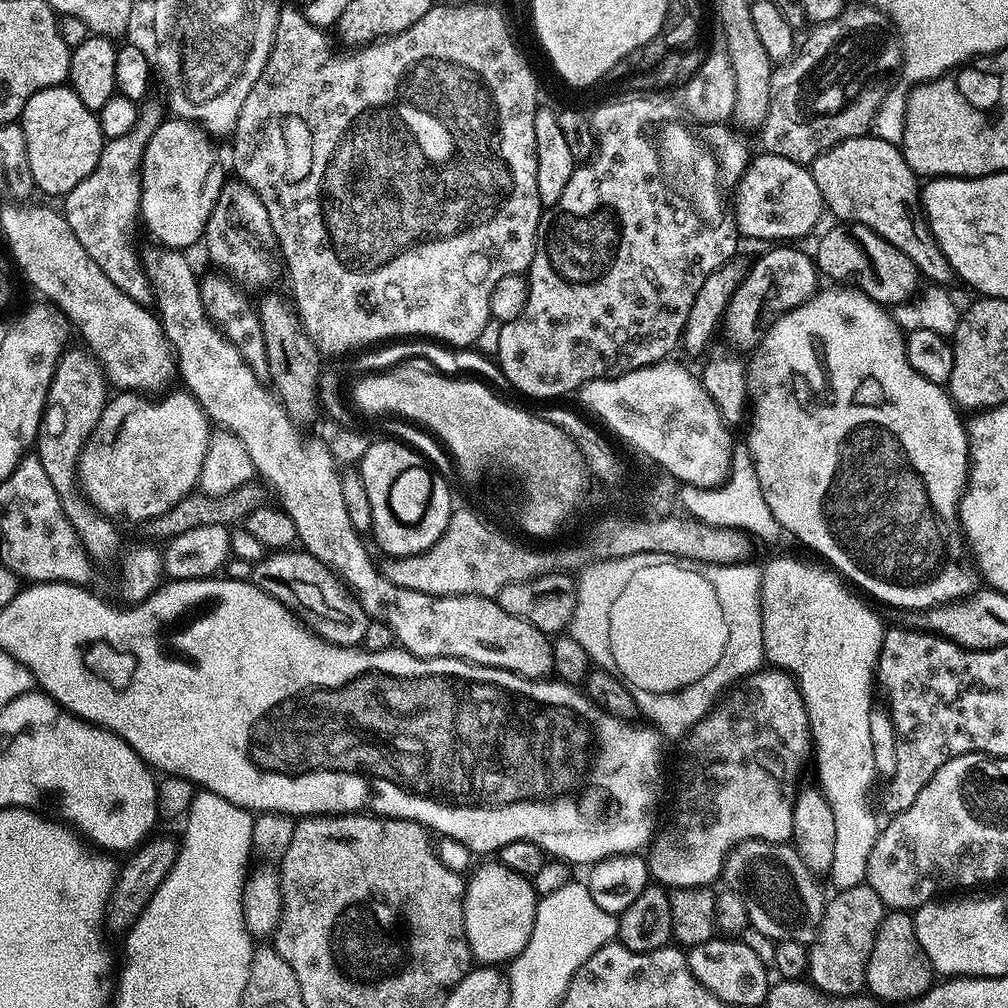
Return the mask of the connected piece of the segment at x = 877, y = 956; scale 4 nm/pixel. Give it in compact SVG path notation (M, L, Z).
M889 911L878 926L878 934L874 938L874 950L870 950L864 982L867 991L881 1002L916 1000L932 987L934 969L930 958L926 958L926 950L922 950L922 942L918 942L916 921L907 911Z

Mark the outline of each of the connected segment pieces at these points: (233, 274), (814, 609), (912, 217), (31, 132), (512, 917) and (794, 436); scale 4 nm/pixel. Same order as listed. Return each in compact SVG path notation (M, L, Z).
M232 178L229 184L219 185L220 193L214 202L214 210L206 222L206 230L202 248L208 251L208 256L217 264L221 273L227 274L237 285L245 289L268 288L282 280L282 257L276 243L276 236L270 226L270 214L266 214L266 206L262 206L262 198L250 190L239 178Z
M780 556L777 560L772 560L768 565L763 565L761 574L760 574L760 609L762 610L762 642L764 643L764 658L765 661L771 667L781 669L785 672L791 672L793 676L796 678L797 684L800 685L800 693L802 694L802 698L804 699L804 705L806 706L806 714L808 715L808 729L812 732L812 742L814 745L814 764L816 760L816 776L820 781L818 781L818 787L821 792L824 793L824 797L826 798L826 802L830 802L830 810L834 814L834 866L832 867L830 873L830 879L832 879L833 889L839 890L841 888L853 888L854 886L858 886L859 884L865 883L867 874L868 874L868 863L870 862L870 850L874 850L874 842L880 836L880 830L882 827L881 821L876 821L876 816L872 813L871 808L868 806L868 791L872 788L872 783L875 780L878 780L878 773L876 771L876 767L874 766L874 750L872 748L872 743L870 739L870 710L874 706L874 700L872 700L872 684L874 688L874 681L877 679L876 674L876 664L880 660L880 647L882 646L882 638L884 637L884 633L886 631L886 624L883 624L880 621L880 616L875 612L872 608L867 608L866 605L863 604L862 601L858 600L846 587L848 587L837 575L834 575L831 571L826 572L822 568L815 568L812 564L806 564L802 560L795 560L792 556Z
M865 134L844 140L835 144L830 150L822 153L817 160L812 161L810 171L821 191L823 207L836 215L835 219L850 224L861 224L874 230L890 246L902 250L910 262L919 270L921 277L933 285L945 283L944 272L948 268L948 260L942 254L927 220L922 215L922 184L915 172L906 162L903 151L897 145L886 142L882 138Z
M67 86L47 88L30 102L26 102L19 118L20 129L26 134L26 158L30 158L30 174L36 188L48 196L67 196L82 178L86 178L98 166L98 158L106 143L97 113L82 106L78 94Z
M493 862L478 868L467 877L464 890L464 933L468 950L477 965L504 966L522 954L530 942L538 897L529 877L504 864Z
M828 286L825 290L817 291L816 295L809 298L802 306L798 306L794 310L790 310L784 316L778 316L771 324L768 325L764 337L760 339L760 345L751 353L750 359L746 364L748 373L748 394L750 397L750 420L752 416L752 425L748 428L748 441L746 447L748 454L752 458L752 465L758 474L758 486L762 486L762 498L766 498L766 506L770 506L770 514L774 514L774 518L780 523L781 529L785 533L788 532L796 540L801 540L806 547L812 552L817 552L824 560L829 560L833 564L831 567L845 581L857 584L864 592L869 592L876 600L881 600L884 604L889 604L892 608L900 608L899 610L915 610L917 608L933 608L939 604L948 604L951 600L960 600L973 591L971 567L964 568L964 556L966 560L966 541L962 535L962 529L958 523L958 513L960 511L960 497L964 495L964 486L968 479L968 430L965 421L960 421L961 413L958 411L957 405L954 403L953 397L949 396L947 391L941 385L935 384L933 380L927 380L918 370L914 370L912 360L906 354L906 346L904 341L906 333L899 324L896 323L895 315L885 305L879 304L877 300L872 300L861 292L855 286Z

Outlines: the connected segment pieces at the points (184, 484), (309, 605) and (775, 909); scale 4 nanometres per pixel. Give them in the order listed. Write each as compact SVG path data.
M121 391L113 395L98 418L98 426L84 443L80 455L78 483L85 499L109 518L121 516L124 520L143 522L158 514L166 514L182 498L192 495L200 483L202 458L210 435L208 415L200 408L196 397L181 392L155 404L155 399L138 392Z
M276 550L253 564L251 583L264 584L261 588L278 602L288 605L307 627L331 644L356 646L361 643L370 623L368 611L350 591L347 584L322 563L303 550Z
M744 840L736 845L722 865L722 880L746 902L748 923L769 939L793 940L805 946L815 940L826 903L821 881L802 862L791 843L771 844L765 840Z

